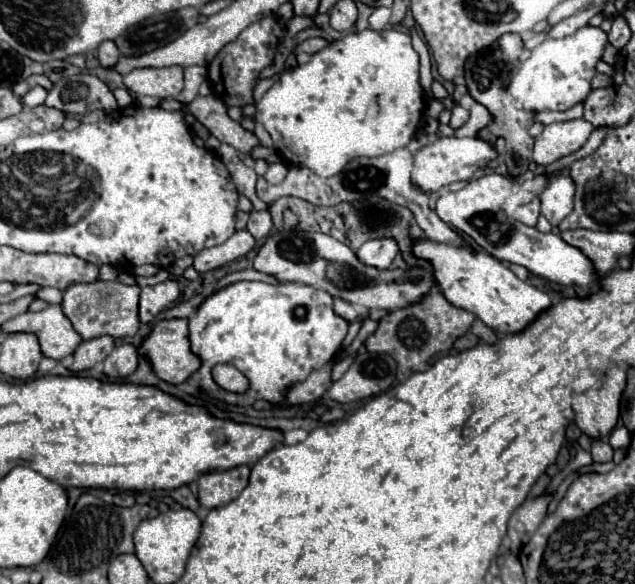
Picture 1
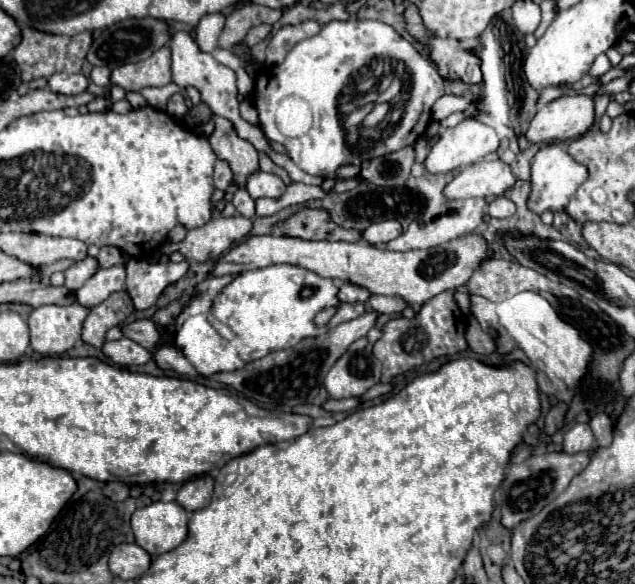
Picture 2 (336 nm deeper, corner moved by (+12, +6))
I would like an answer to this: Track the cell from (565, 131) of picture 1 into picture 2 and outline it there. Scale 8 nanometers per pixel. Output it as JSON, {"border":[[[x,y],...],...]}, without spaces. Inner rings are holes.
{"border":[[[586,95],[568,97],[544,105],[532,119],[526,139],[530,143],[562,143],[584,135],[594,123],[594,99]]]}

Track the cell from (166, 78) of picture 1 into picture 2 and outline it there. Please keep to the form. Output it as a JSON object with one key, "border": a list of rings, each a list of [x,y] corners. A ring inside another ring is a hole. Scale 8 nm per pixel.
{"border":[[[162,47],[152,57],[144,59],[144,61],[116,67],[112,71],[110,81],[114,85],[120,85],[126,91],[130,91],[130,89],[138,91],[138,89],[144,89],[144,87],[168,85],[172,81],[170,49]]]}

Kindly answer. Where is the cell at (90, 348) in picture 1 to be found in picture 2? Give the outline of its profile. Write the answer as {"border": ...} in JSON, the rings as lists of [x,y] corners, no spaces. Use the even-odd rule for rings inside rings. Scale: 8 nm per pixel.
{"border":[[[126,291],[112,293],[104,303],[92,307],[84,325],[82,325],[82,341],[100,349],[106,341],[106,331],[114,325],[124,323],[124,319],[134,311],[132,299]]]}

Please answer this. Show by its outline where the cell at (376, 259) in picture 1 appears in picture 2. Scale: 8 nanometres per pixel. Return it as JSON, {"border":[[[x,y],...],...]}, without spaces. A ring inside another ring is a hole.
{"border":[[[380,221],[372,223],[372,227],[362,231],[362,241],[370,245],[386,245],[388,241],[396,239],[402,233],[402,227],[398,221]]]}

